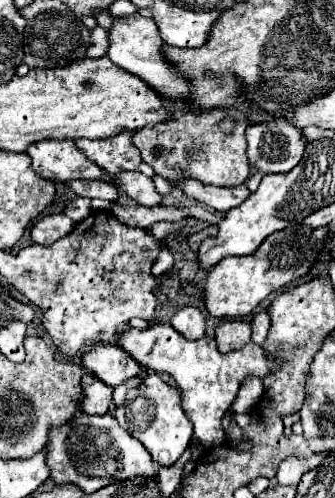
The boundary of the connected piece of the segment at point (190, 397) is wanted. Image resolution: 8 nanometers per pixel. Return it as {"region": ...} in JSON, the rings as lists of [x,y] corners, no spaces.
{"region":[[[152,324],[146,330],[130,328],[120,334],[118,346],[128,352],[140,366],[156,374],[170,374],[180,392],[182,392],[182,408],[188,420],[194,426],[194,436],[200,440],[204,448],[214,448],[224,444],[224,430],[222,430],[222,416],[232,406],[236,392],[242,380],[250,374],[264,378],[268,372],[280,366],[280,360],[268,360],[262,346],[254,342],[246,344],[236,352],[222,354],[216,348],[214,338],[204,336],[200,340],[184,340],[170,324]]]}

